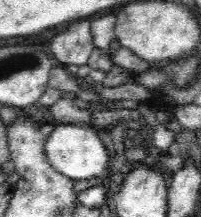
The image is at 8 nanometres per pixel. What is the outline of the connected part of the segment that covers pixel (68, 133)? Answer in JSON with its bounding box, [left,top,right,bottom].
[43,122,111,181]

